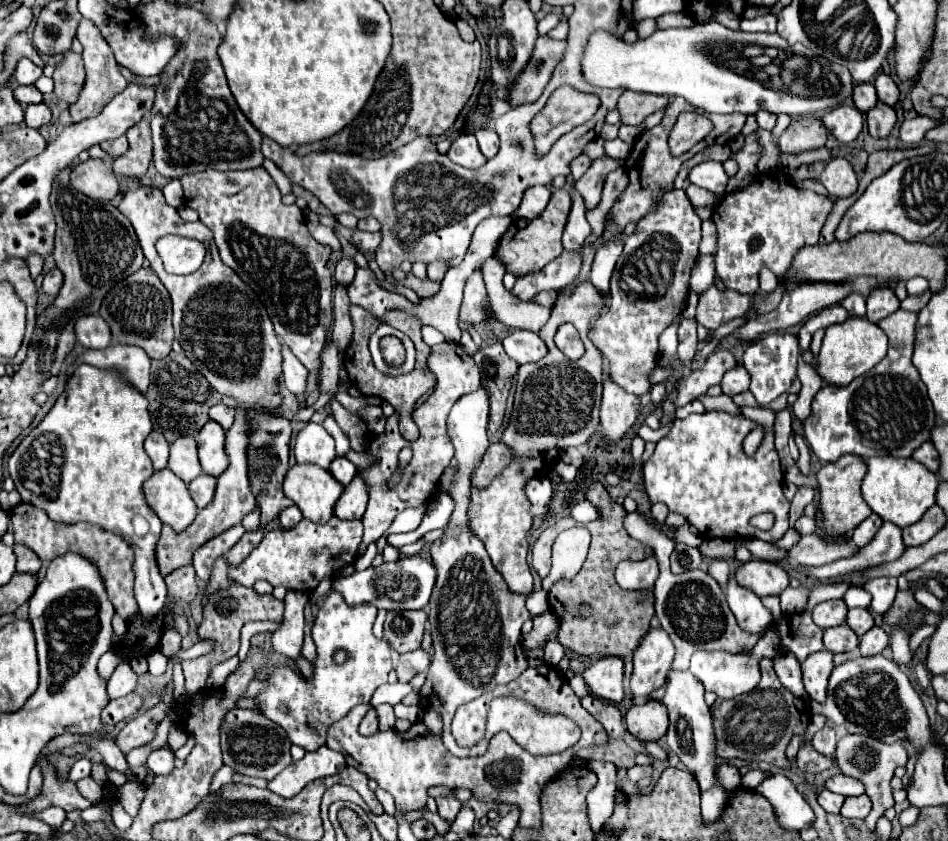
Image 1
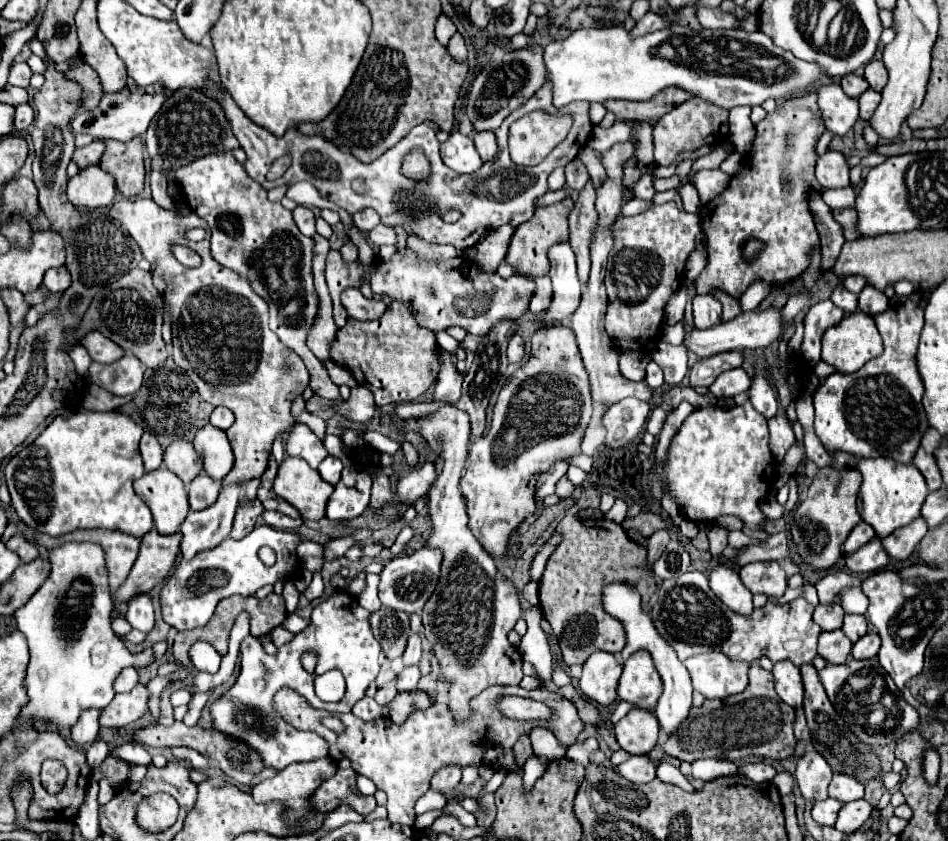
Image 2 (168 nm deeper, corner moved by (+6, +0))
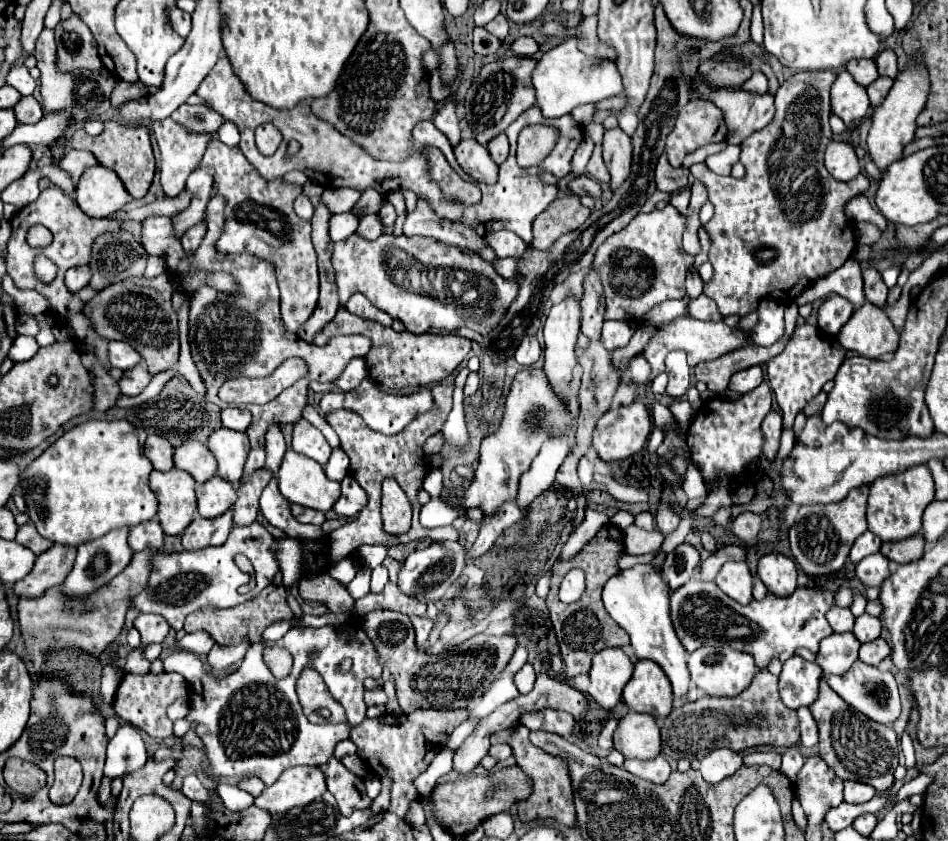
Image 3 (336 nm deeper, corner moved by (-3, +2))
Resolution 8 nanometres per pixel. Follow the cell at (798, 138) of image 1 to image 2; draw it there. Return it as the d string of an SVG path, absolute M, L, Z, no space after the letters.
M808 92L804 96L784 100L776 106L772 114L758 122L756 138L752 142L752 150L744 158L742 170L732 176L728 188L720 196L710 200L710 204L702 206L702 232L706 238L708 264L694 282L698 294L722 290L732 298L740 298L746 288L756 280L768 282L770 286L780 286L796 280L810 266L810 254L820 244L820 238L808 200L810 192L824 192L824 188L814 178L816 142L824 132L822 114L816 104L816 98L816 92Z

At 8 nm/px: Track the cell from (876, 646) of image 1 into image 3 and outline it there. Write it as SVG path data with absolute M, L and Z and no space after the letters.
M877 638L877 640L871 640L871 642L865 642L861 644L861 650L859 650L859 660L867 662L867 664L873 664L877 666L883 658L887 658L891 652L889 644L883 640L883 638Z

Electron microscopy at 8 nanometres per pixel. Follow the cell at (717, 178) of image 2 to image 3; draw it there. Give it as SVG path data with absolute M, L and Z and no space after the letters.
M729 144L723 152L709 156L705 164L709 166L709 170L713 170L719 176L731 176L731 168L739 160L739 152L741 152L741 146Z

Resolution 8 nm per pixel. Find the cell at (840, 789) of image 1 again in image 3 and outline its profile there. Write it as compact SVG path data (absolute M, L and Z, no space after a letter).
M845 780L845 802L863 804L863 802L869 802L875 794L877 794L877 790L873 786L867 786L867 784L855 782L855 780Z

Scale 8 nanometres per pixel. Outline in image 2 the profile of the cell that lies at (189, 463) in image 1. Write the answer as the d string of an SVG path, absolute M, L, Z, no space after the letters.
M176 440L166 448L164 466L178 474L184 484L190 484L202 472L202 460L188 440Z

